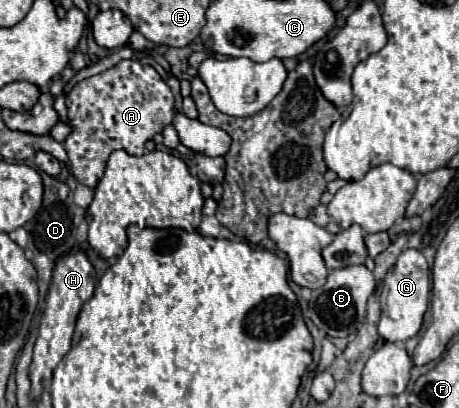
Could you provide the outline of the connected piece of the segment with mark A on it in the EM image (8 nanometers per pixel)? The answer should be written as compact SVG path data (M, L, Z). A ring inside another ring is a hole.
M135 59L119 61L105 73L79 81L65 101L69 113L67 123L73 131L63 145L71 159L75 179L89 189L95 189L97 181L103 177L111 151L125 149L129 155L143 155L145 141L161 133L175 115L175 101L167 83L151 65L141 65Z

